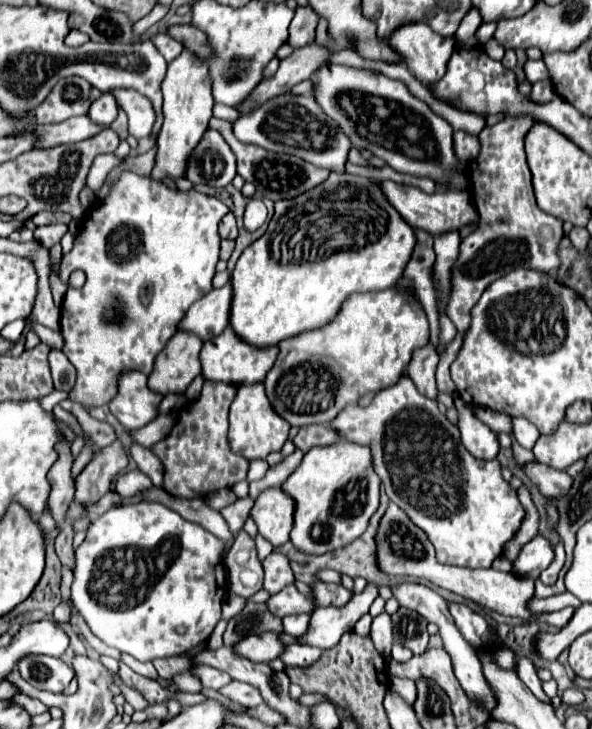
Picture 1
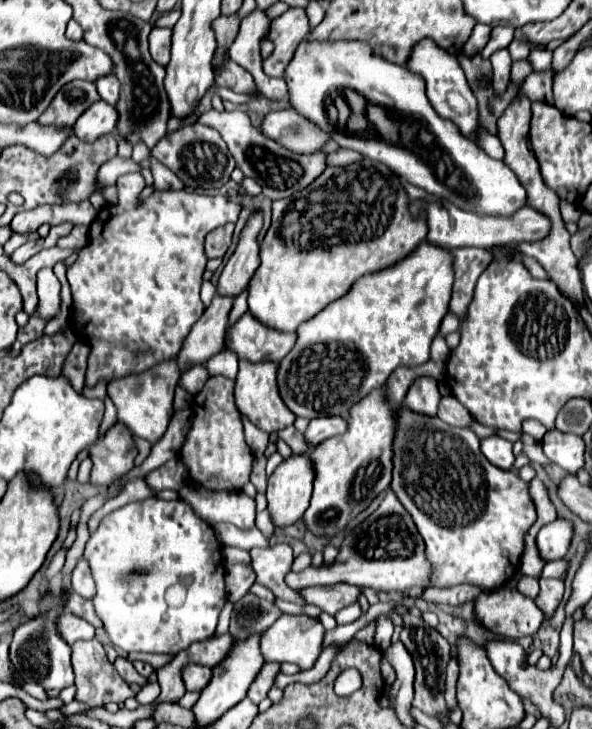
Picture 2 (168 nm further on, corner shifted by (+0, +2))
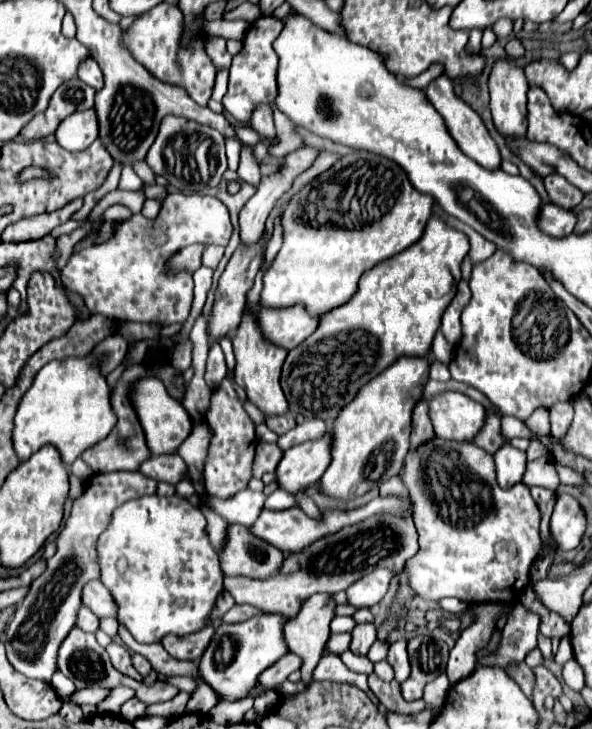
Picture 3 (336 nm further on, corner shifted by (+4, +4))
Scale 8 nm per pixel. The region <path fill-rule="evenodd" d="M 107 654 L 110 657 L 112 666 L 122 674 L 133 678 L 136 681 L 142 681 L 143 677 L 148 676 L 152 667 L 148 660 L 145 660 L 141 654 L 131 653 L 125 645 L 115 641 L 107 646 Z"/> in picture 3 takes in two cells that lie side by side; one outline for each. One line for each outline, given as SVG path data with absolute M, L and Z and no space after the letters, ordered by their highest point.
M115 641L107 646L107 654L110 657L112 666L121 672L122 674L133 678L136 681L142 681L143 676L137 673L137 670L133 668L131 661L131 651L125 645Z
M131 653L131 661L133 664L133 668L137 670L141 676L146 677L150 674L152 667L148 660L145 660L141 654Z

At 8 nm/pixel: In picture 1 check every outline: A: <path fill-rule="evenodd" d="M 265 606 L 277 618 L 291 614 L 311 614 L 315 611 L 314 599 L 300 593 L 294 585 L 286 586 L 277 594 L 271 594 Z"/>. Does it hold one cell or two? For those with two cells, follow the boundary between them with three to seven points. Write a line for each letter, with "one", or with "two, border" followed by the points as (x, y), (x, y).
A: one

